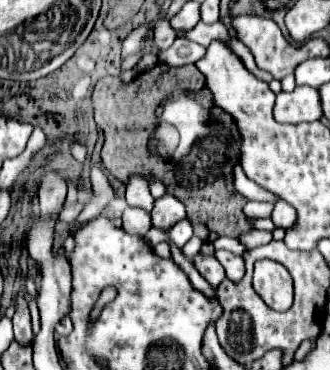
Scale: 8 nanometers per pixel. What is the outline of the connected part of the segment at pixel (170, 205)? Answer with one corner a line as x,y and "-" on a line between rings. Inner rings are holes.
166,194
166,196
162,196
160,200
154,202
152,224
156,228
170,228
172,224
176,224
182,218
186,218
186,208
178,198

